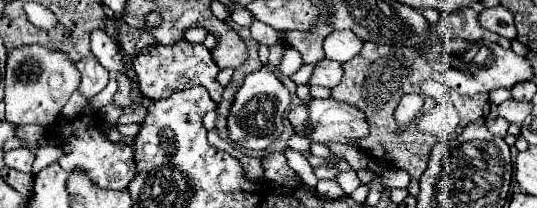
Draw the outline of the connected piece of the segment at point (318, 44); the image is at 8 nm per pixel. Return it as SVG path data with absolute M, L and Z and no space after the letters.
M321 19L313 29L311 33L289 33L287 35L287 43L293 45L301 57L303 57L303 63L317 63L321 61L325 55L323 55L323 39L333 31L325 25L327 21Z

